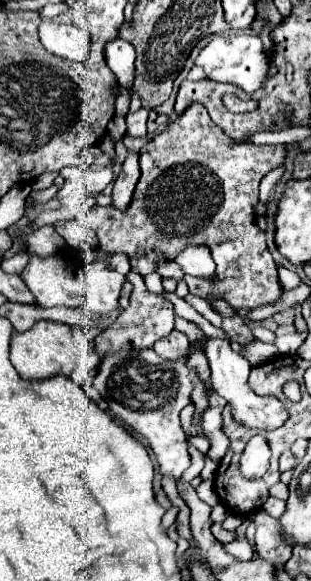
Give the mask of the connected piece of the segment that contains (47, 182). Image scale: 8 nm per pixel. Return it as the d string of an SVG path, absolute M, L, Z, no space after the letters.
M46 172L40 175L38 179L36 179L32 184L32 191L30 195L28 196L28 199L36 193L36 191L40 191L42 189L46 189L53 185L55 178L59 175L58 172Z

